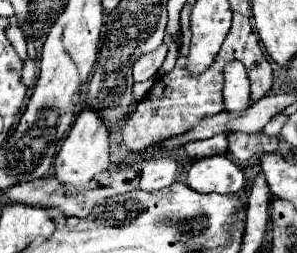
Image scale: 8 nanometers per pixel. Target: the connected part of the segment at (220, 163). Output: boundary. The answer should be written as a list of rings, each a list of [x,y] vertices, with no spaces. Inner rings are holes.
[[[214,155],[194,161],[186,183],[198,193],[238,193],[244,187],[244,171],[226,155]]]

